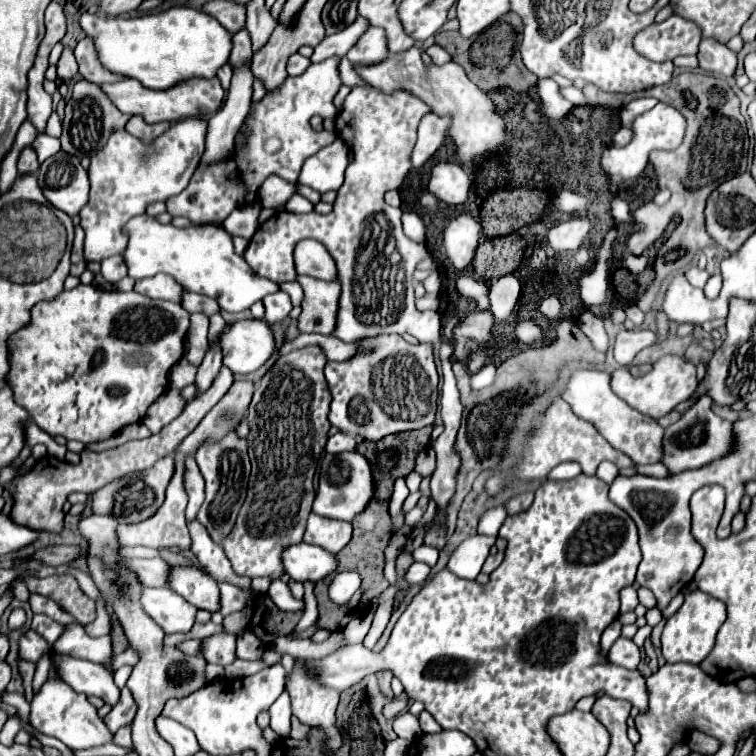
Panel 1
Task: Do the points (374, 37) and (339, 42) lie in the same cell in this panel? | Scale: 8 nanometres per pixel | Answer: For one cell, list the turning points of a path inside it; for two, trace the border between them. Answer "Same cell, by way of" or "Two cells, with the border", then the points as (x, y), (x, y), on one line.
Two cells, with the border (346, 56), (348, 51), (360, 40), (361, 34), (364, 34), (365, 30), (368, 30), (370, 26)

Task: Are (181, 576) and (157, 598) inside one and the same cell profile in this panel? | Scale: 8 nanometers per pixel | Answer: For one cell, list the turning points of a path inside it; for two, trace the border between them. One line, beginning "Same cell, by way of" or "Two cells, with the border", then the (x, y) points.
Two cells, with the border (169, 588), (173, 592), (176, 592), (178, 593), (178, 595), (184, 597), (184, 599), (188, 601), (189, 604), (195, 605), (199, 610)

